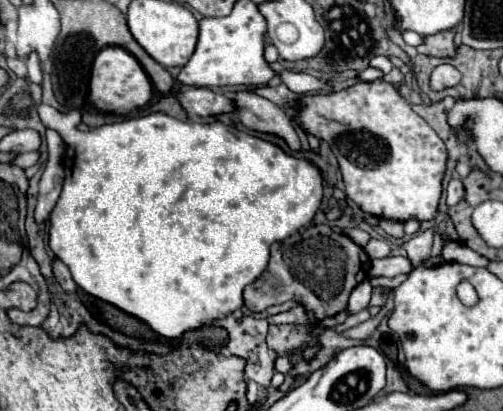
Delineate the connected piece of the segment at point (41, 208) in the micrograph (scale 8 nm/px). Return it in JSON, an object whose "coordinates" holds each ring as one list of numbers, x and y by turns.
{"coordinates":[[47,129,47,145,49,145,49,159,45,165,45,171,39,181,39,199,37,199,37,209,35,209,35,219,45,221,49,213,53,211,61,189,63,189,63,141,59,135,51,129]]}

